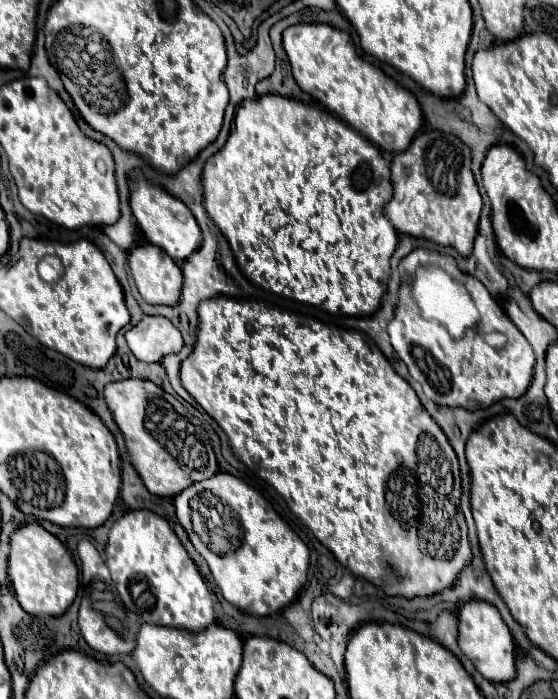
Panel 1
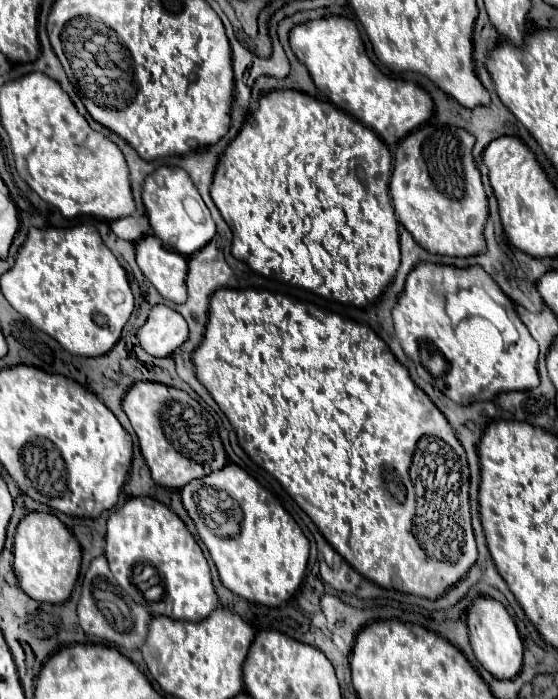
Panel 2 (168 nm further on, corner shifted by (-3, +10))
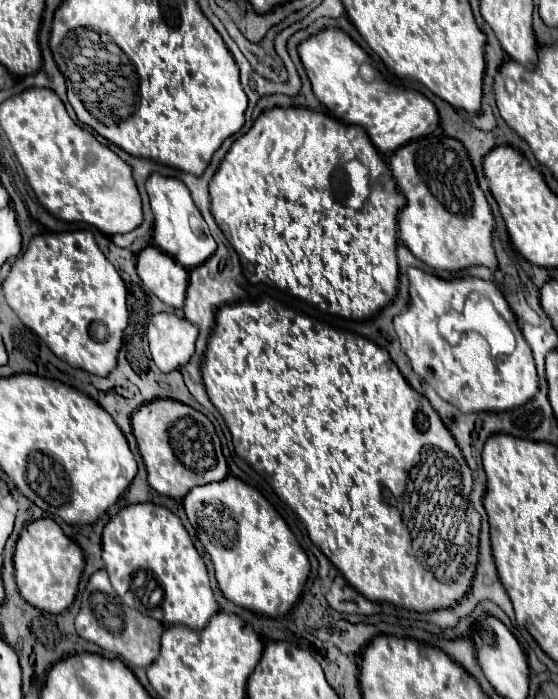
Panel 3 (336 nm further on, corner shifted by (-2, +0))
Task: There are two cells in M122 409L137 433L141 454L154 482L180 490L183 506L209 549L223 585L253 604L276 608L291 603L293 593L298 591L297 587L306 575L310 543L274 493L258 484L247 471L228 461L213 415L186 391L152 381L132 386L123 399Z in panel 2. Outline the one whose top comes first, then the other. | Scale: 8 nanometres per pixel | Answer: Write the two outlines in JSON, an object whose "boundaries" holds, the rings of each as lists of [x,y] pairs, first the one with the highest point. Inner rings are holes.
{"boundaries":[[[[143,381],[126,393],[122,409],[137,433],[141,454],[156,484],[183,490],[187,483],[221,470],[229,463],[213,415],[186,391]]],[[[229,462],[221,470],[194,479],[180,490],[183,506],[195,523],[199,537],[209,549],[223,585],[234,595],[253,604],[276,608],[291,603],[293,593],[304,581],[310,553],[310,543],[294,518],[266,487],[241,467]]]]}

